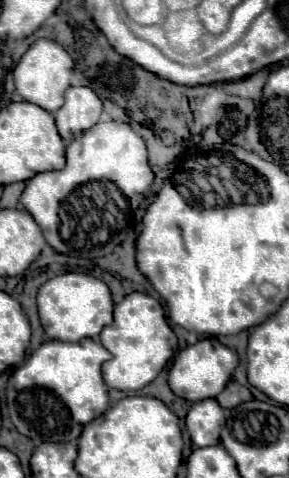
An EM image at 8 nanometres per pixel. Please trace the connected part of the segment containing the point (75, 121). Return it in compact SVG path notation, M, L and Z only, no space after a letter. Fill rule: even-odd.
M71 86L65 92L65 104L55 112L55 122L65 144L75 140L83 130L99 122L103 102L87 86Z

